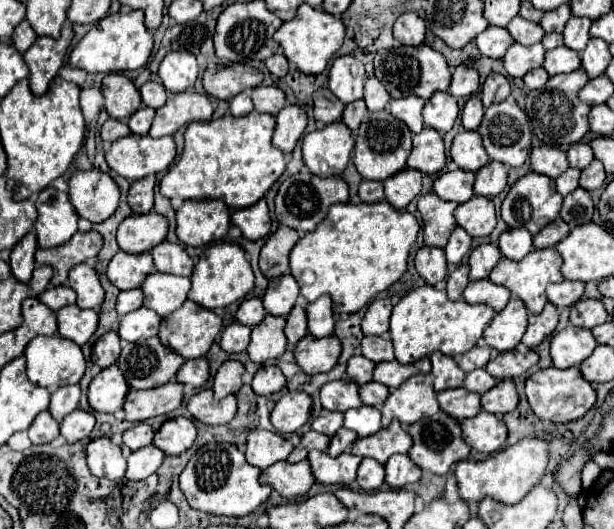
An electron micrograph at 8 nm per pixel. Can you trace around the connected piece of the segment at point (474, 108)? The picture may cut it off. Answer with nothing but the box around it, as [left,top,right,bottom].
[461,94,485,130]

